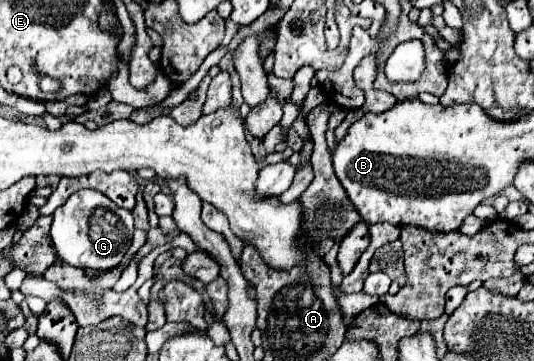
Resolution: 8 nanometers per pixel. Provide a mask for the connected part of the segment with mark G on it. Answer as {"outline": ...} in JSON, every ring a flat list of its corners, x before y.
{"outline":[[78,190,52,214,50,238,58,256,76,268,108,270,122,262,130,248,134,218,126,208,116,206,108,196,96,190]]}

